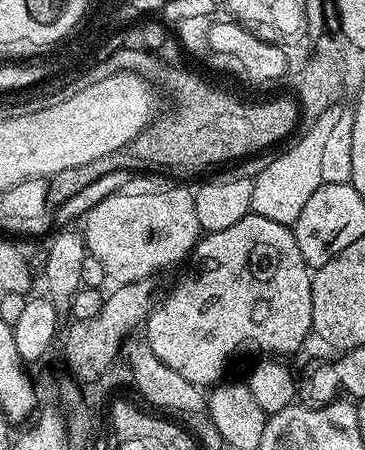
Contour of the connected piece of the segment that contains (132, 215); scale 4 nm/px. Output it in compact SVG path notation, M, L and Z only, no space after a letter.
M174 186L159 194L110 194L87 212L84 237L88 254L103 265L111 283L139 281L157 275L165 266L174 266L185 254L189 255L200 237L193 193L182 186Z

